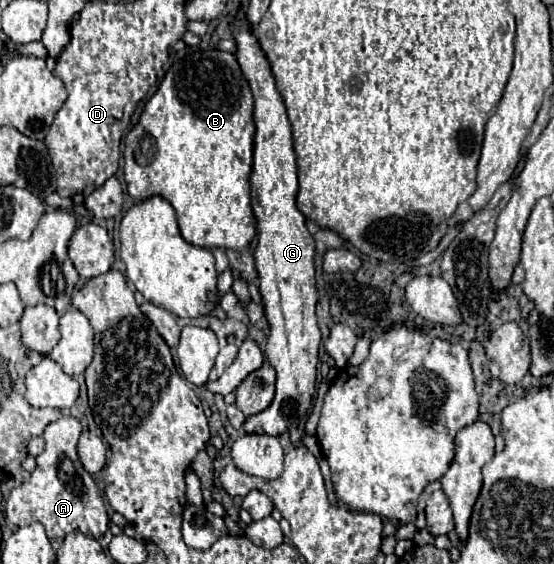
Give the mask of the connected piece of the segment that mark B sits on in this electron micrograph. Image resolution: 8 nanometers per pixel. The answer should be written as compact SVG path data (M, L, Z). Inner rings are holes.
M195 50L175 62L155 96L145 104L137 126L125 136L125 182L129 196L143 202L151 196L165 198L177 212L181 236L207 250L243 250L251 244L257 224L251 210L249 174L253 166L253 94L237 58L221 50Z

